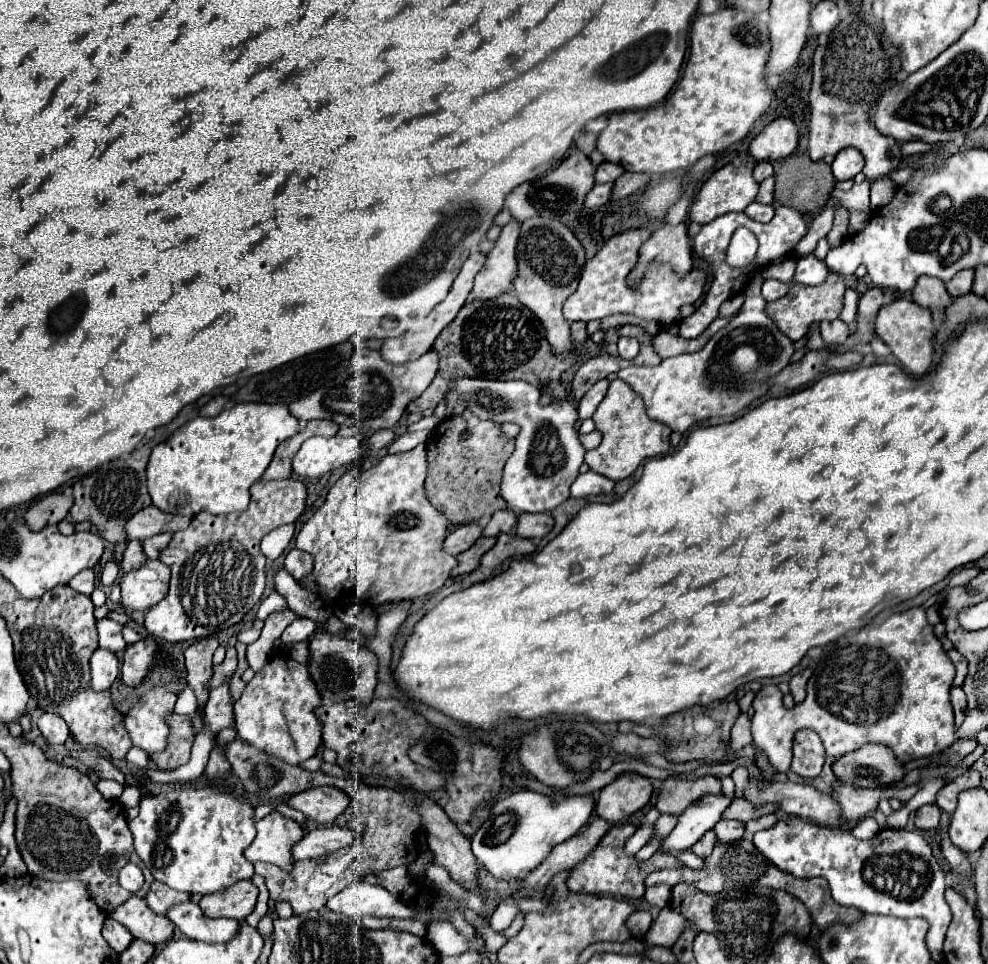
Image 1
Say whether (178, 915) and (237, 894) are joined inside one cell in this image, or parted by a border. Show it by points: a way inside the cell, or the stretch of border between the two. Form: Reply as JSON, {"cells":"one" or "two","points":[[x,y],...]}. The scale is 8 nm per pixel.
{"cells":"two","points":[[198,904],[201,907],[203,914],[207,916],[207,918],[232,918],[233,920],[238,920],[240,923],[242,923]]}

